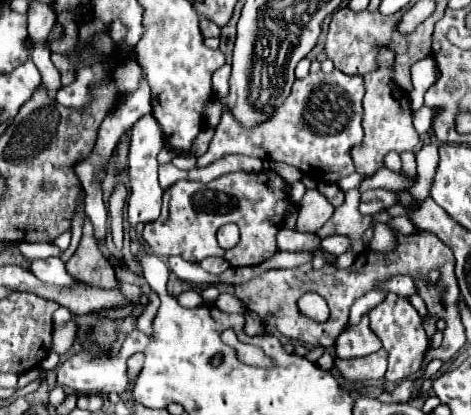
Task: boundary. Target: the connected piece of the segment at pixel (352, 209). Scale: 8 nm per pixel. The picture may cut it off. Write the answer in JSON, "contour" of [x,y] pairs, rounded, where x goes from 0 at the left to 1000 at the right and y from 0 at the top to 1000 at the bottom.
{"contour":[[[762,451],[732,465],[730,489],[711,501],[705,525],[692,535],[692,545],[679,559],[679,573],[705,569],[705,564],[726,564],[743,573],[743,602],[756,617],[773,607],[769,569],[790,535],[788,520],[771,520],[760,508],[764,475],[760,455]]]}

